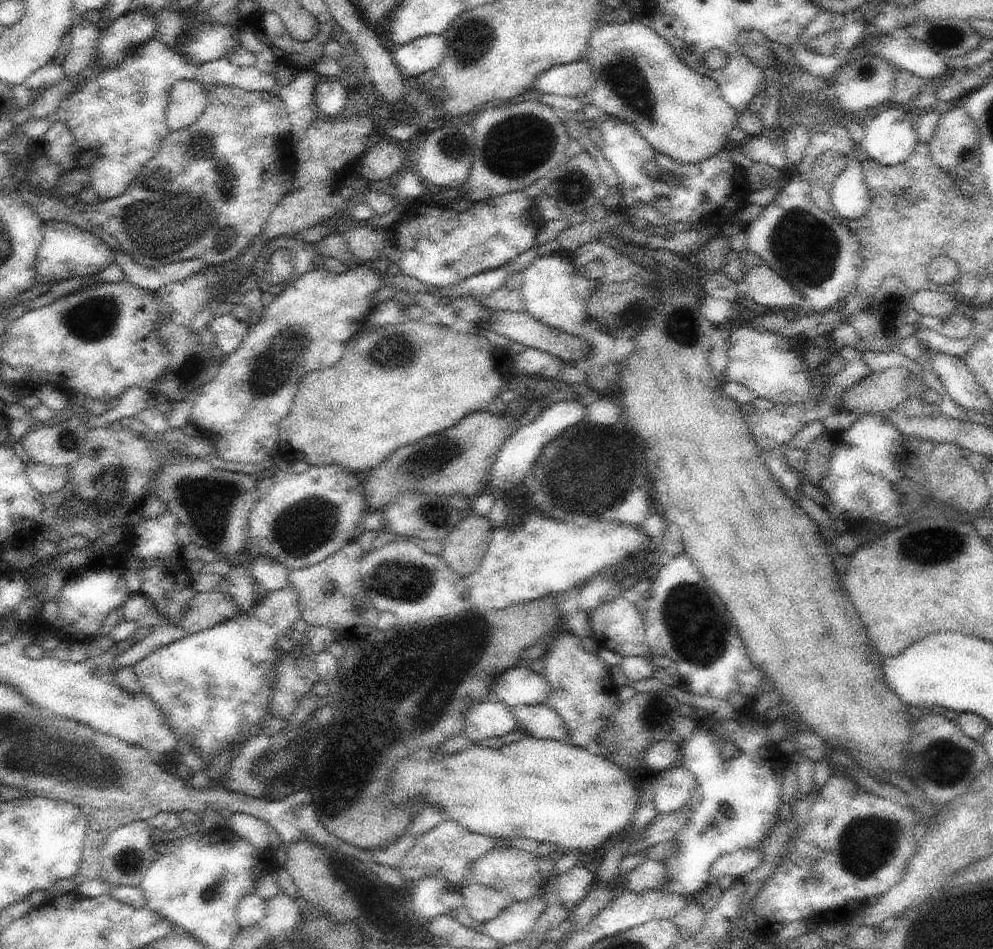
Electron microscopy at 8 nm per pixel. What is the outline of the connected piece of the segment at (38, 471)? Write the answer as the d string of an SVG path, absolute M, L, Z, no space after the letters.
M29 461L25 464L26 476L30 484L43 495L62 490L70 482L69 466L48 466Z

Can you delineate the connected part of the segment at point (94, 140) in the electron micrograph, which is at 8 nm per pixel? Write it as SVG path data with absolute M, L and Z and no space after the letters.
M73 16L73 24L69 31L71 36L70 48L68 48L66 56L60 61L60 66L62 66L62 70L64 70L65 76L68 76L68 78L82 76L84 80L76 84L76 90L70 96L67 96L66 100L62 100L58 108L50 116L46 116L46 118L29 118L22 124L20 132L33 142L40 140L56 122L66 124L76 140L76 144L82 150L92 150L92 152L98 152L98 156L102 156L98 160L94 160L88 168L91 186L96 191L100 201L119 197L123 192L126 192L134 179L142 172L142 169L146 168L146 164L160 152L162 144L166 142L166 137L171 134L167 124L167 104L170 90L178 80L196 80L207 89L213 87L214 84L216 86L226 84L226 86L236 86L248 91L269 91L270 93L278 94L289 112L292 124L292 142L294 144L302 140L307 128L310 128L310 124L317 118L318 106L315 101L314 91L319 77L316 69L299 71L296 80L292 84L280 88L276 80L276 74L264 74L254 65L250 68L238 68L238 66L234 66L225 58L216 59L203 65L188 64L178 52L170 50L168 46L158 42L156 39L148 40L146 44L136 46L130 52L130 56L122 64L118 65L118 68L102 69L96 56L98 42L100 42L100 38L104 33L99 29L99 25L91 22L86 17Z

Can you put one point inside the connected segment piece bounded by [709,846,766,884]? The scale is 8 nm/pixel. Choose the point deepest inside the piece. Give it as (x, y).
(736, 864)

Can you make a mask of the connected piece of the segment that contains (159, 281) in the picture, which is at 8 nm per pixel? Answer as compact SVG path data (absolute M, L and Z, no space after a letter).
M120 246L112 249L117 264L122 268L124 276L134 286L140 286L144 290L155 292L166 284L178 282L192 276L194 272L206 268L207 264L200 260L190 259L178 261L169 265L158 265L157 267L138 264L130 254L122 251Z

